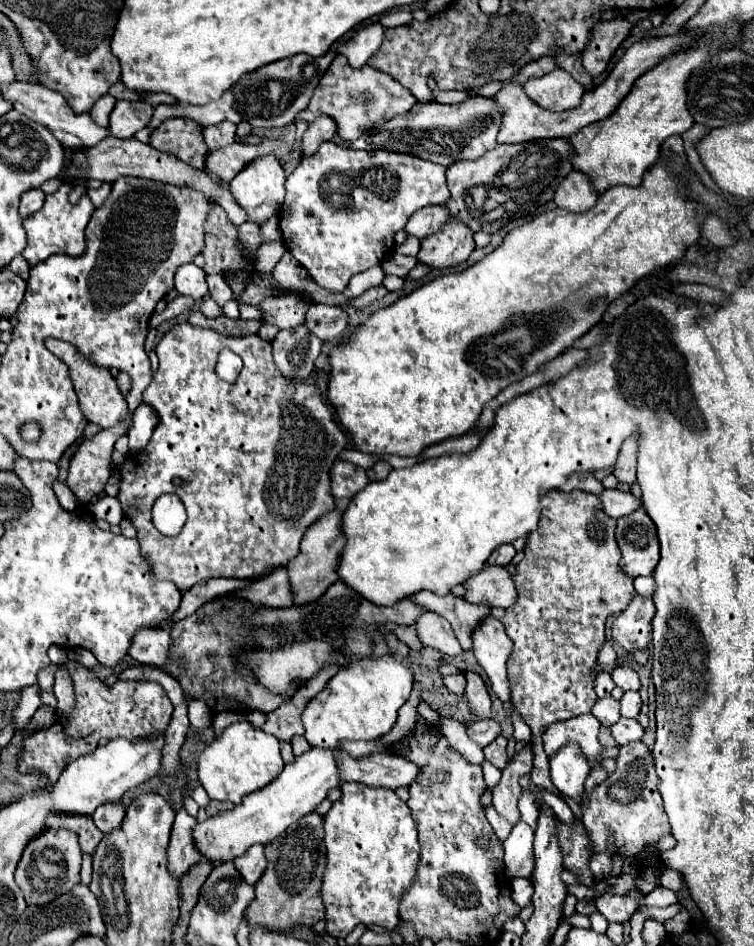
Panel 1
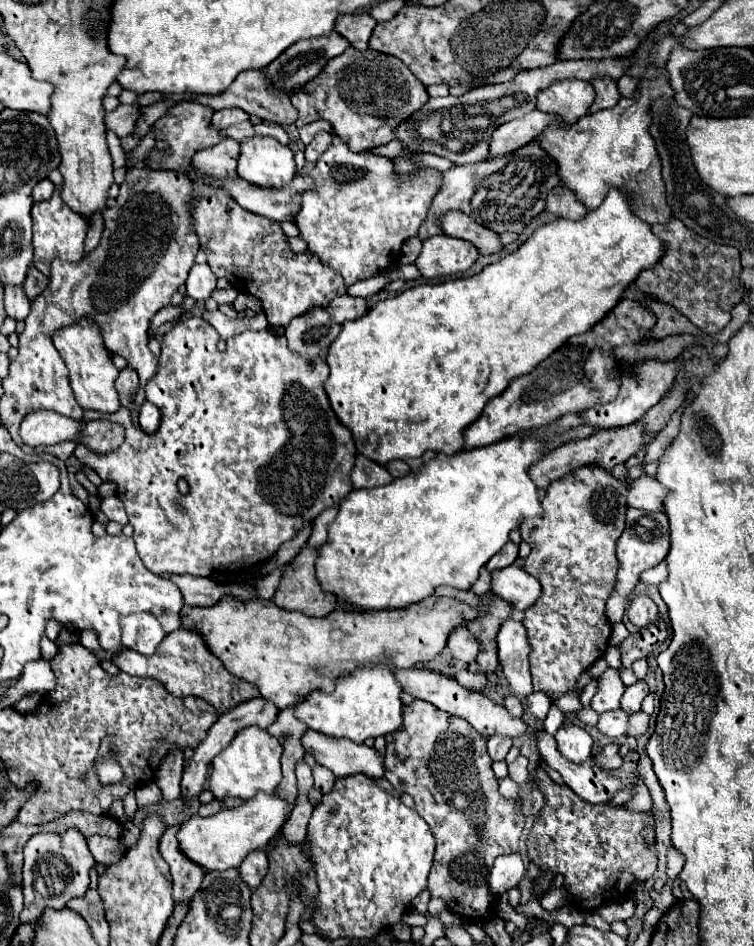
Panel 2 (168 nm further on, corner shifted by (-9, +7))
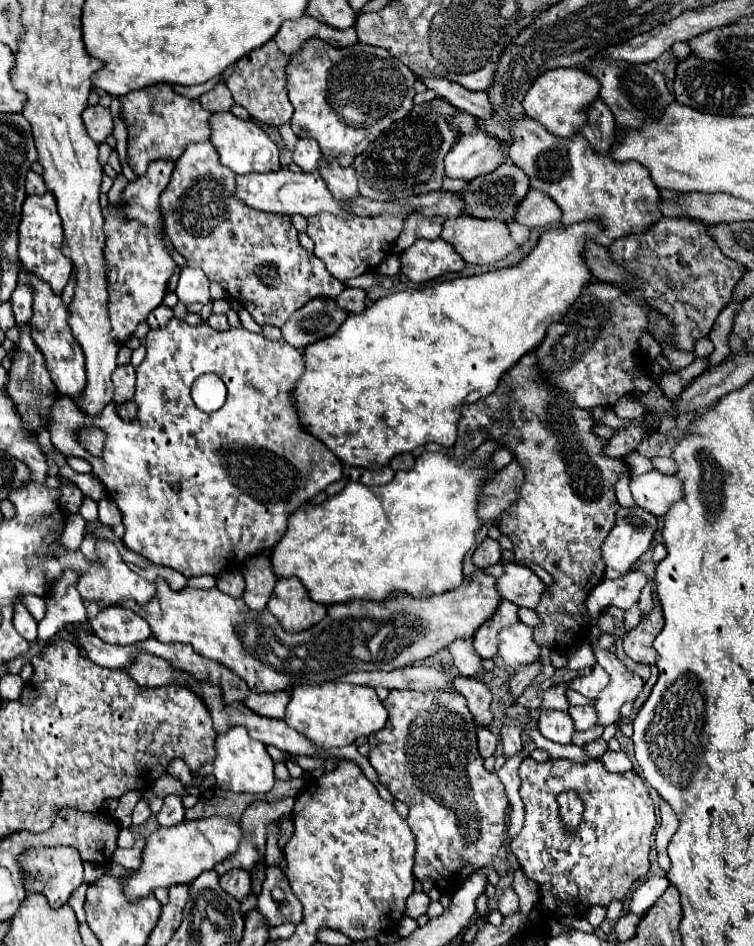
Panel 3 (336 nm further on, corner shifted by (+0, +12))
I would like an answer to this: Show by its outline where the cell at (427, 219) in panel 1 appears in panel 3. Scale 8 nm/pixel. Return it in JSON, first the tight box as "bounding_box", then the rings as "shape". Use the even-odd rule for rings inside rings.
{"bounding_box":[441,215,517,265],"shape":[[[459,215],[443,223],[441,239],[455,245],[457,253],[473,265],[489,265],[513,253],[517,243],[509,237],[507,225],[495,219],[475,219]]]}

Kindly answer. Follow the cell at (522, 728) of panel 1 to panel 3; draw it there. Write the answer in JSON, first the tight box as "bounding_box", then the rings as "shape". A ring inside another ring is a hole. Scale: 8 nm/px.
{"bounding_box":[499,623,539,669],"shape":[[[515,623],[499,633],[499,653],[505,665],[511,669],[523,667],[539,659],[539,647],[533,643],[533,629],[525,623]]]}

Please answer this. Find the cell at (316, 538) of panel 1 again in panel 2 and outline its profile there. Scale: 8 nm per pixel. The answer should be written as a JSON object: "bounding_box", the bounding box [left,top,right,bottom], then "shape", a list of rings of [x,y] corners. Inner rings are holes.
{"bounding_box":[274,548,336,616],"shape":[[[302,548],[294,562],[282,574],[274,604],[282,610],[298,610],[306,616],[328,616],[336,608],[336,598],[324,592],[314,576],[318,550]]]}

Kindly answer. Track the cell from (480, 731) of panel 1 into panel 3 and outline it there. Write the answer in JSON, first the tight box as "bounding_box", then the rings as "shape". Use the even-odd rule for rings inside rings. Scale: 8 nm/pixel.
{"bounding_box":[509,661,541,699],"shape":[[[535,661],[533,665],[521,667],[521,671],[515,673],[515,677],[513,677],[511,683],[509,683],[509,691],[511,691],[513,699],[519,699],[519,695],[525,691],[525,687],[529,687],[529,683],[531,683],[533,677],[539,673],[539,669],[541,669],[541,665],[539,665],[539,661]]]}

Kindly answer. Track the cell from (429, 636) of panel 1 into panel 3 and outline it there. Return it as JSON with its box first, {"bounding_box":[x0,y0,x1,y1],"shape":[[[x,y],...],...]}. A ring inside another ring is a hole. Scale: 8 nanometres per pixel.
{"bounding_box":[447,639,481,677],"shape":[[[455,639],[447,649],[461,675],[475,677],[481,673],[481,657],[473,651],[473,639]]]}

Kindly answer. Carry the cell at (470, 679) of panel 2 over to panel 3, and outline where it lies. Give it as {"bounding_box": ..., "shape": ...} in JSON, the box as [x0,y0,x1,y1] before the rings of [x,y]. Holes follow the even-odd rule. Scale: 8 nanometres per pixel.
{"bounding_box":[453,675,493,727],"shape":[[[457,675],[453,679],[453,685],[467,699],[469,711],[473,713],[475,721],[485,727],[485,723],[489,723],[489,719],[493,719],[493,713],[489,711],[491,691],[477,677],[465,677],[465,675]]]}

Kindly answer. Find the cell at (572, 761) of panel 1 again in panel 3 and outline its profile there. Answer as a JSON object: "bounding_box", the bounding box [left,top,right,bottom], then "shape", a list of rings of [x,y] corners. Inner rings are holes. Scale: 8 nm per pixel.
{"bounding_box":[537,711,575,745],"shape":[[[543,711],[537,725],[541,729],[541,735],[561,745],[569,745],[575,733],[573,719],[569,717],[569,713],[563,713],[563,711]]]}

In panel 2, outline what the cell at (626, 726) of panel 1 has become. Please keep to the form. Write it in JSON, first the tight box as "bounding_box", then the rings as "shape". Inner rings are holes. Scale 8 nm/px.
{"bounding_box":[596,710,628,738],"shape":[[[622,710],[602,712],[600,718],[598,718],[598,722],[596,722],[596,728],[598,728],[604,736],[612,736],[612,738],[624,736],[626,730],[628,730],[628,714],[622,712]]]}

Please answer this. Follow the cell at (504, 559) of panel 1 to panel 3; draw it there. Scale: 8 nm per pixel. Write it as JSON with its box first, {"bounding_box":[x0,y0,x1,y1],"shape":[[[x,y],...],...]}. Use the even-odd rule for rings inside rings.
{"bounding_box":[473,537,501,569],"shape":[[[487,537],[473,553],[473,563],[481,569],[495,565],[499,561],[501,561],[501,545],[499,545],[499,541],[495,541],[491,537]]]}

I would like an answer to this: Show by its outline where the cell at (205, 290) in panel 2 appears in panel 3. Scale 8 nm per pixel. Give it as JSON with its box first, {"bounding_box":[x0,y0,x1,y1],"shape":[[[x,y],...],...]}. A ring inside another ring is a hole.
{"bounding_box":[175,267,209,305],"shape":[[[185,267],[181,269],[181,277],[179,277],[175,293],[179,301],[183,301],[185,305],[191,305],[191,303],[205,305],[209,301],[209,279],[205,277],[201,269]]]}

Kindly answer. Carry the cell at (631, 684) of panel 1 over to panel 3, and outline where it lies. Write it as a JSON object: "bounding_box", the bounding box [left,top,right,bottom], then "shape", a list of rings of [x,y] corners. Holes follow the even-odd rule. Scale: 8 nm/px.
{"bounding_box":[623,605,663,665],"shape":[[[655,605],[655,609],[649,615],[645,615],[633,631],[625,635],[623,639],[625,653],[637,663],[647,663],[647,665],[655,663],[657,651],[653,649],[653,641],[661,629],[663,629],[663,615],[661,609]]]}

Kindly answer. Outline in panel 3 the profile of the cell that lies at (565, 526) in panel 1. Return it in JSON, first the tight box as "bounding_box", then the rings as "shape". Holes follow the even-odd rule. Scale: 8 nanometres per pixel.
{"bounding_box":[455,351,627,655],"shape":[[[533,351],[521,357],[521,361],[515,367],[511,367],[507,375],[503,375],[493,395],[463,407],[461,421],[457,427],[463,443],[463,449],[459,449],[457,437],[455,443],[457,457],[461,457],[463,451],[477,449],[487,439],[497,439],[499,443],[503,443],[503,447],[515,453],[515,459],[521,459],[521,463],[525,463],[525,483],[521,487],[521,495],[507,511],[503,511],[499,529],[513,541],[515,563],[539,565],[553,577],[553,583],[547,585],[539,605],[535,607],[541,625],[533,627],[533,639],[539,647],[549,647],[561,655],[567,655],[583,641],[589,641],[591,625],[587,621],[585,599],[591,587],[595,587],[605,575],[605,563],[601,559],[601,543],[615,527],[615,513],[621,505],[615,497],[613,485],[617,481],[617,473],[627,469],[627,465],[623,459],[605,457],[603,453],[605,441],[591,431],[593,419],[589,411],[571,407],[571,401],[565,393],[555,391],[541,379],[541,369]]]}

